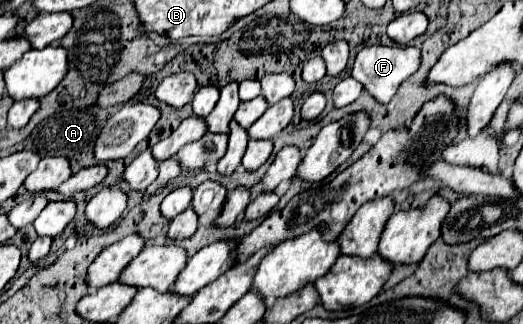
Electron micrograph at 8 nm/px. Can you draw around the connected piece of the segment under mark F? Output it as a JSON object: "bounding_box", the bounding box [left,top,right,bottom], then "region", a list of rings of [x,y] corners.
{"bounding_box":[351,45,421,103],"region":[[[373,45],[373,47],[363,47],[359,55],[355,57],[351,77],[363,85],[363,89],[379,103],[389,103],[391,97],[395,95],[397,87],[419,69],[421,63],[421,51],[417,47],[383,47],[383,45]]]}

